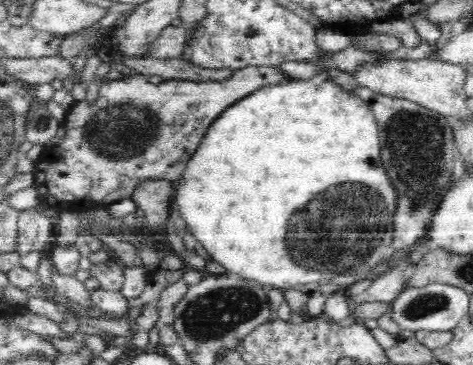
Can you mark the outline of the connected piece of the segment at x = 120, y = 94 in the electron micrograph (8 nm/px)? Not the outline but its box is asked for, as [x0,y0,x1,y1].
[34,65,293,212]

